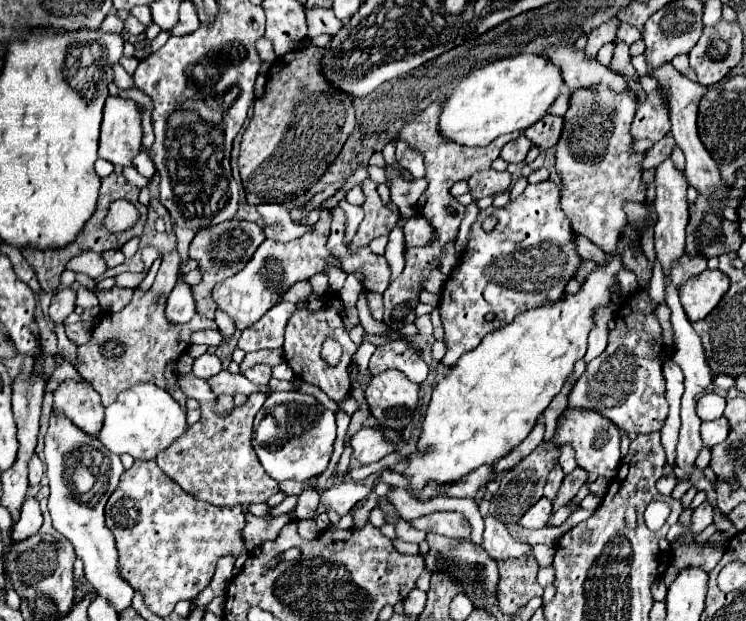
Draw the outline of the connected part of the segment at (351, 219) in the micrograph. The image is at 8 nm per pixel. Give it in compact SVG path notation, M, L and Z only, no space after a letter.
M346 200L340 202L340 208L344 208L344 212L346 212L346 242L350 242L360 226L360 220L364 218L364 212L360 206L352 206Z

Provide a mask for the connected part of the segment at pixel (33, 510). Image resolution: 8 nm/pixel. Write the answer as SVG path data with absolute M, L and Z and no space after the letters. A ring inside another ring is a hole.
M26 498L22 504L22 512L20 512L20 520L12 526L12 540L22 542L26 538L30 538L32 534L36 534L42 526L42 512L40 512L40 504L36 498Z

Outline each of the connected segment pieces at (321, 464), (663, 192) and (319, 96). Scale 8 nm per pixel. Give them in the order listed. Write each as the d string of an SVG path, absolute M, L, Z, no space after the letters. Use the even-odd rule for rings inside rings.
M272 392L264 402L262 412L258 414L256 424L262 420L264 414L268 414L272 410L272 402L288 402L290 426L286 428L286 436L282 438L280 448L272 448L270 444L260 444L256 438L252 438L252 446L254 446L256 456L258 456L260 464L264 466L264 470L276 482L282 482L282 480L304 482L304 480L310 480L314 476L324 474L324 470L330 464L330 456L334 452L334 438L336 438L334 412L322 408L314 396L308 396L302 392ZM306 408L312 408L312 412L314 412L312 420L310 420L310 412L306 412Z
M672 160L662 162L656 168L656 212L658 212L658 222L654 226L654 242L656 242L656 256L662 264L664 274L668 274L668 268L682 256L684 252L684 236L686 236L686 224L688 224L688 200L686 200L686 176L674 168Z
M306 46L302 50L292 50L282 58L276 58L268 70L268 82L264 98L254 100L254 116L248 122L242 144L238 168L242 176L242 184L246 190L248 204L284 204L296 196L302 196L310 186L314 186L320 176L334 162L338 152L342 150L346 138L354 130L354 108L352 98L344 96L344 92L336 92L324 84L324 76L316 72L316 60L324 54L318 46Z

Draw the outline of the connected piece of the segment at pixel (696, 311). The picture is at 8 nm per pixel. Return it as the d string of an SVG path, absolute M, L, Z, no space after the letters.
M704 270L702 274L692 276L692 280L686 280L686 284L678 288L678 294L688 320L696 322L708 316L726 294L728 286L730 280L720 270Z

